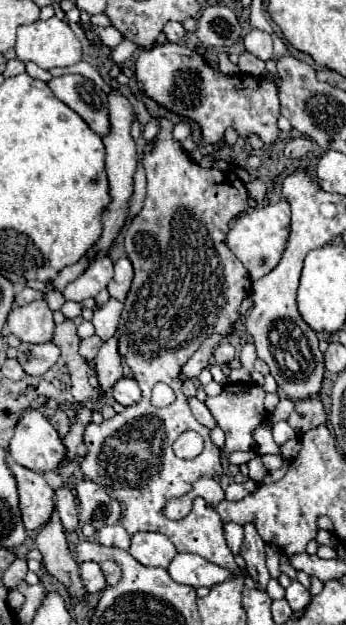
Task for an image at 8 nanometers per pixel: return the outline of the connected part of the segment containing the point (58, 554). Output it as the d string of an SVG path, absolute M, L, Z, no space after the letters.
M57 509L51 513L51 519L37 531L35 549L41 551L45 569L67 587L71 597L81 599L83 583L79 577L79 565L75 563L73 555L69 553L65 531L61 527Z

